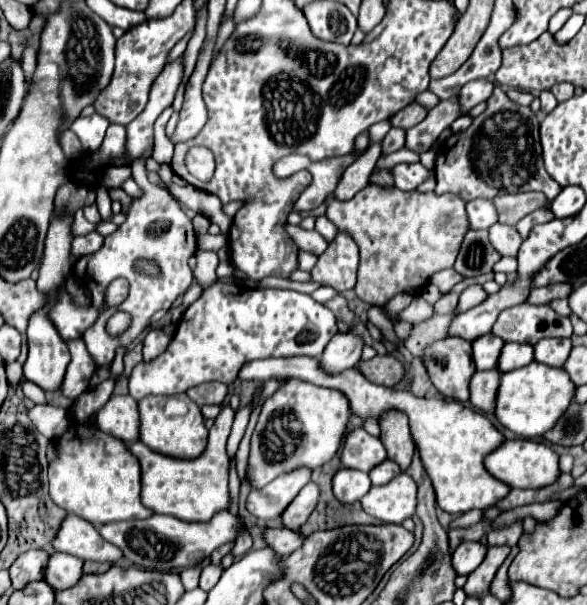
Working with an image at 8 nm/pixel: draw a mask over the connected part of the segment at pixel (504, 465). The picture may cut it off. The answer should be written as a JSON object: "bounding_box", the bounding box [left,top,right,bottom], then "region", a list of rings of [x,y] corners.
{"bounding_box":[485,439,561,489],"region":[[[507,439],[499,449],[487,455],[485,467],[499,481],[507,483],[509,487],[519,487],[519,489],[541,489],[541,487],[553,485],[561,475],[559,455],[549,445],[537,443],[533,439],[515,439],[515,441]]]}

